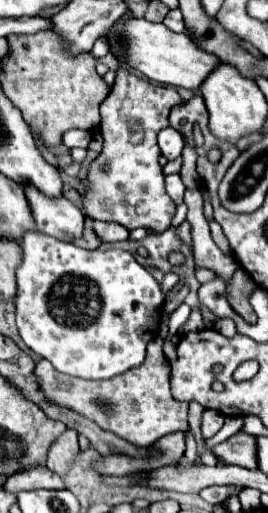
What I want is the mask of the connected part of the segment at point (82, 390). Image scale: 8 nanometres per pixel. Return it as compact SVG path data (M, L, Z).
M160 337L150 341L144 363L126 371L126 375L116 375L114 379L88 381L62 375L54 371L52 363L46 359L36 365L36 377L46 399L52 403L74 409L76 413L92 419L102 429L116 433L136 447L146 447L168 433L188 429L188 403L176 401L170 393L170 363L168 359L164 361L162 343L164 341Z

